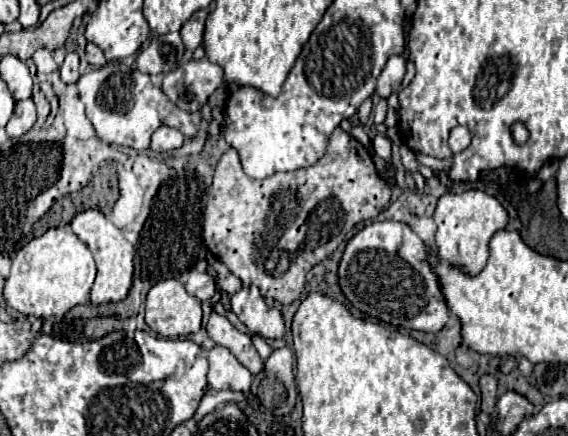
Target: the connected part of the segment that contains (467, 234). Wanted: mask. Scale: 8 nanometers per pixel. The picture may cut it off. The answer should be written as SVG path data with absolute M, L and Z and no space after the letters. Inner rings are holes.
M447 190L435 208L435 248L439 256L451 264L463 266L467 274L479 274L489 258L489 240L491 236L507 226L507 210L501 206L501 202L483 192L483 190L465 190L465 192L451 192Z

